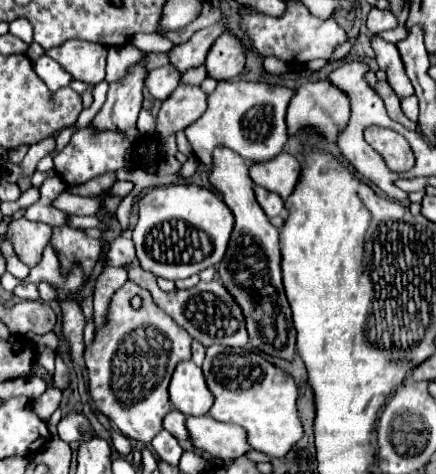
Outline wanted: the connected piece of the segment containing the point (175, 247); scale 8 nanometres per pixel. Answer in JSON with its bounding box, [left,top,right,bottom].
[132,184,235,280]

